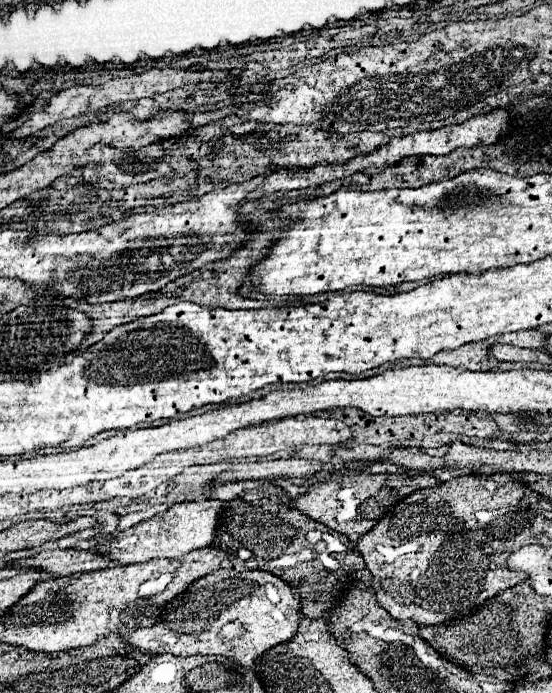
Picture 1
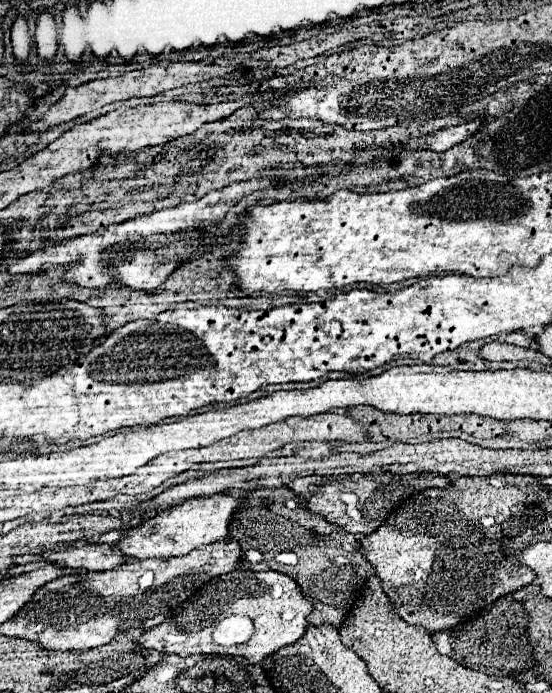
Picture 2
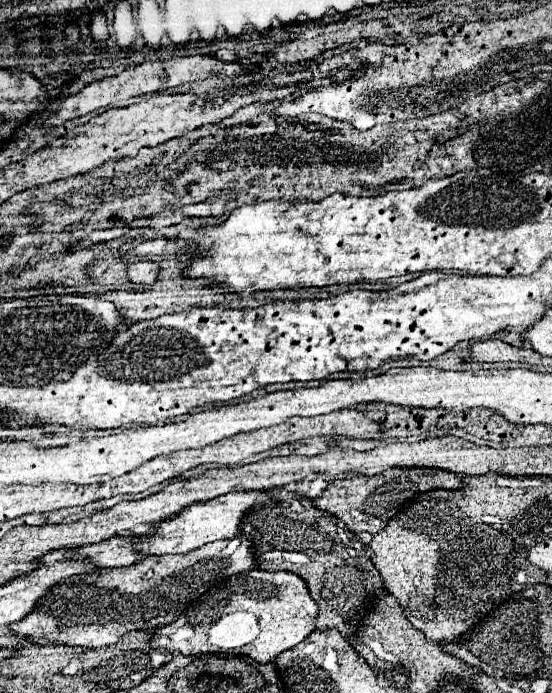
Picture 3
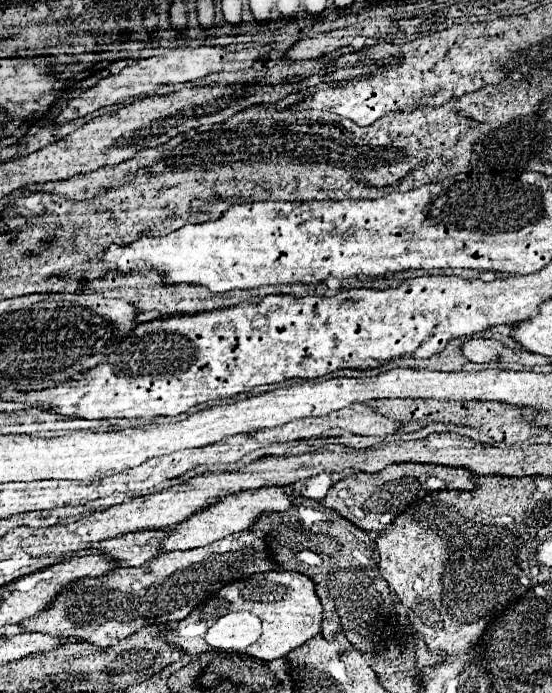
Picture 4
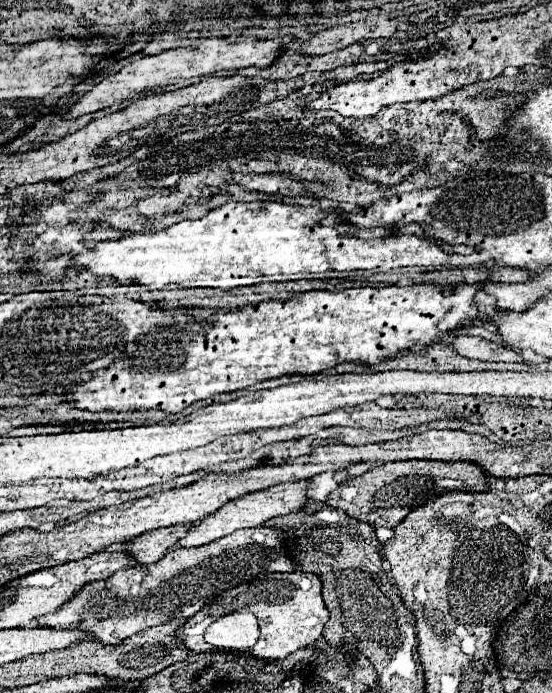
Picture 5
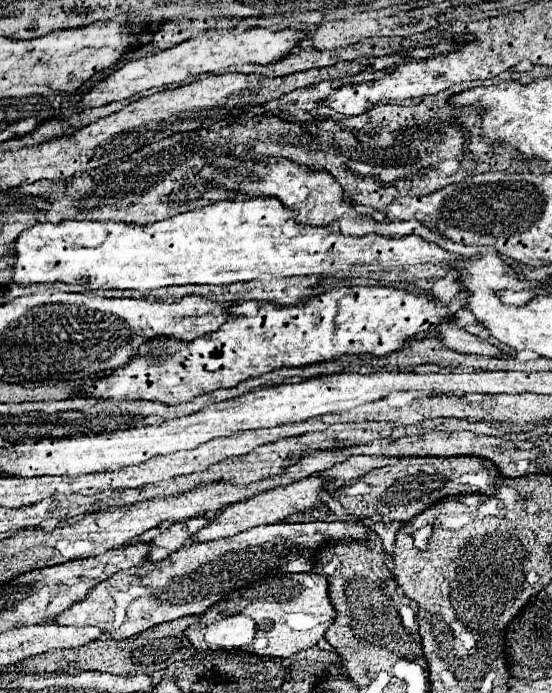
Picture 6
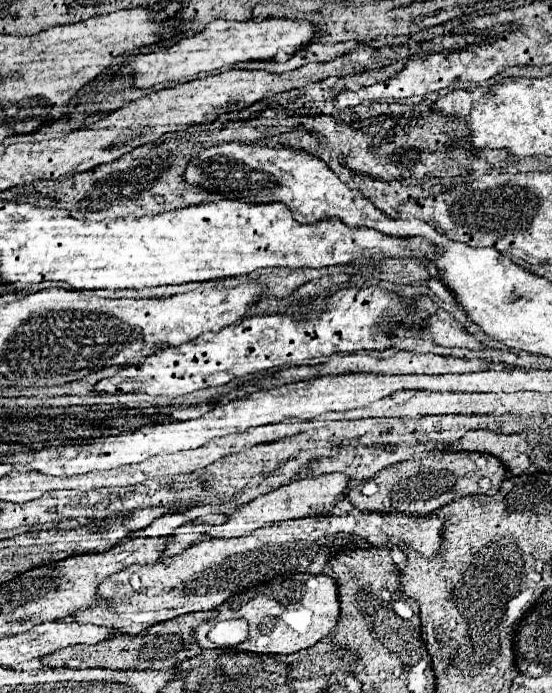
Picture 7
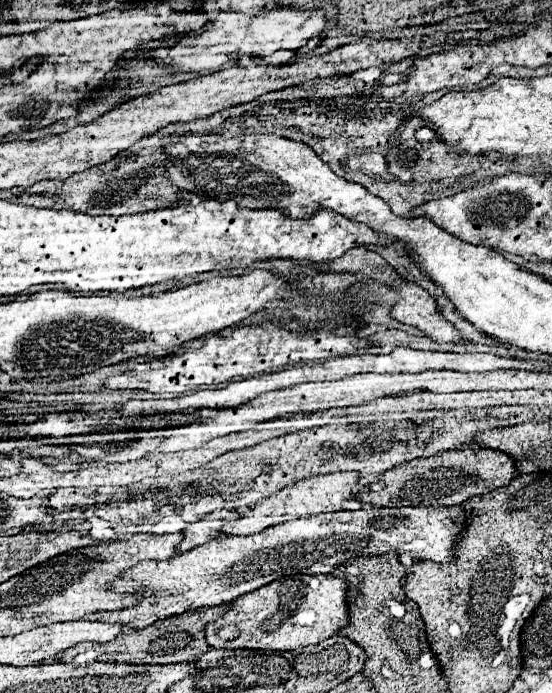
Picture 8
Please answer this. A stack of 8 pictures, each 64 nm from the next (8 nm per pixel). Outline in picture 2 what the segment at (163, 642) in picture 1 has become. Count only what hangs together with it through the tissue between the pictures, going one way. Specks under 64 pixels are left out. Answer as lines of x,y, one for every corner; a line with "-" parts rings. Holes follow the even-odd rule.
234,570
228,574
222,574
206,584
202,584
202,588
198,588
190,600
182,602
174,614
170,616
170,620
164,620
160,626
146,630
142,636
136,638
136,644
140,644
142,648
148,650
158,650
160,654
178,654
182,658
192,656
192,654
230,654
230,656
242,656
246,658
250,664
262,664
264,658
268,658
270,654
274,654
276,650
284,648
286,644
294,644
296,640
302,638
302,634
306,632
306,624
308,624
308,614
312,612
310,602
302,596
298,584
294,580
290,580
286,574
280,572
252,572
252,570
-
232,614
244,614
254,622
254,634
250,636
250,640
246,640
244,644
238,646
220,646
214,640
210,640
210,632
216,628
216,624
220,620
224,620
226,616

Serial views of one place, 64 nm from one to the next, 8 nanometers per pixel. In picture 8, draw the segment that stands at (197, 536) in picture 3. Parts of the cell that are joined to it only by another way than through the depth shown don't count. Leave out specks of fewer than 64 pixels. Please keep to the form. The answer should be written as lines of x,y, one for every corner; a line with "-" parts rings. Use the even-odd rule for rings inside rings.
334,472
334,474
324,474
324,476
312,476
302,482
290,484
278,494
272,494
268,498
262,498
258,504
254,504
244,516
240,514
238,520
228,522
222,526
222,534
228,536
250,536
256,532
262,532
268,526
294,520
294,518
304,518
320,512
336,512
342,508
342,502
352,498
352,492
358,492
358,474
356,472

